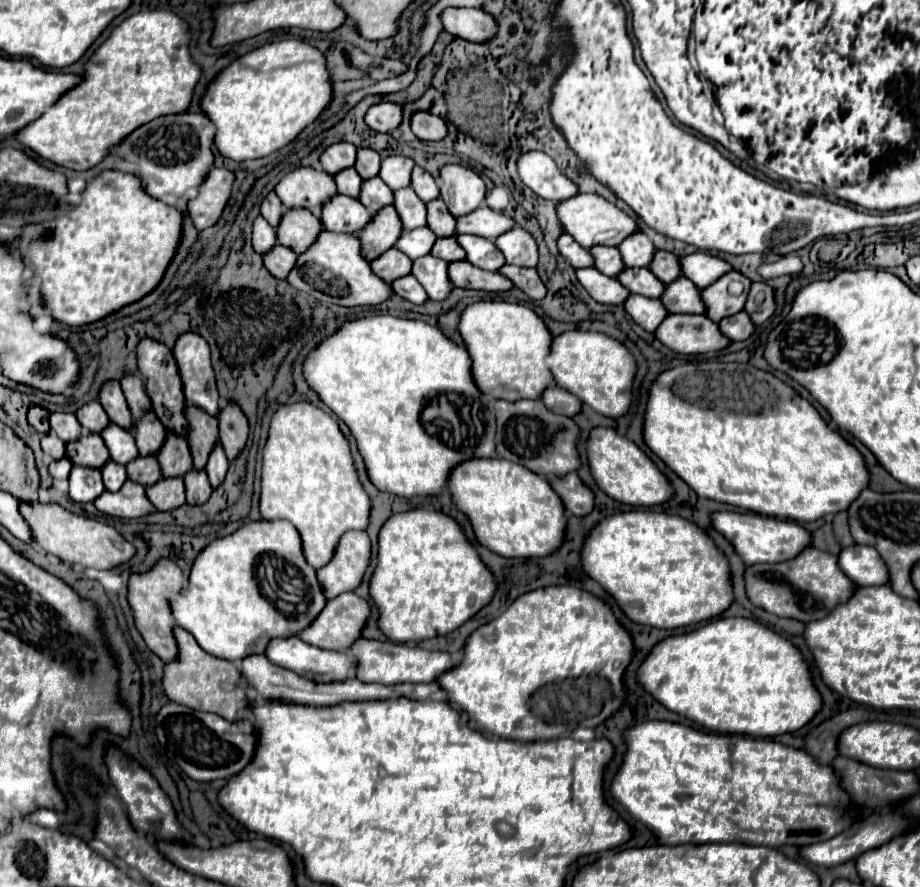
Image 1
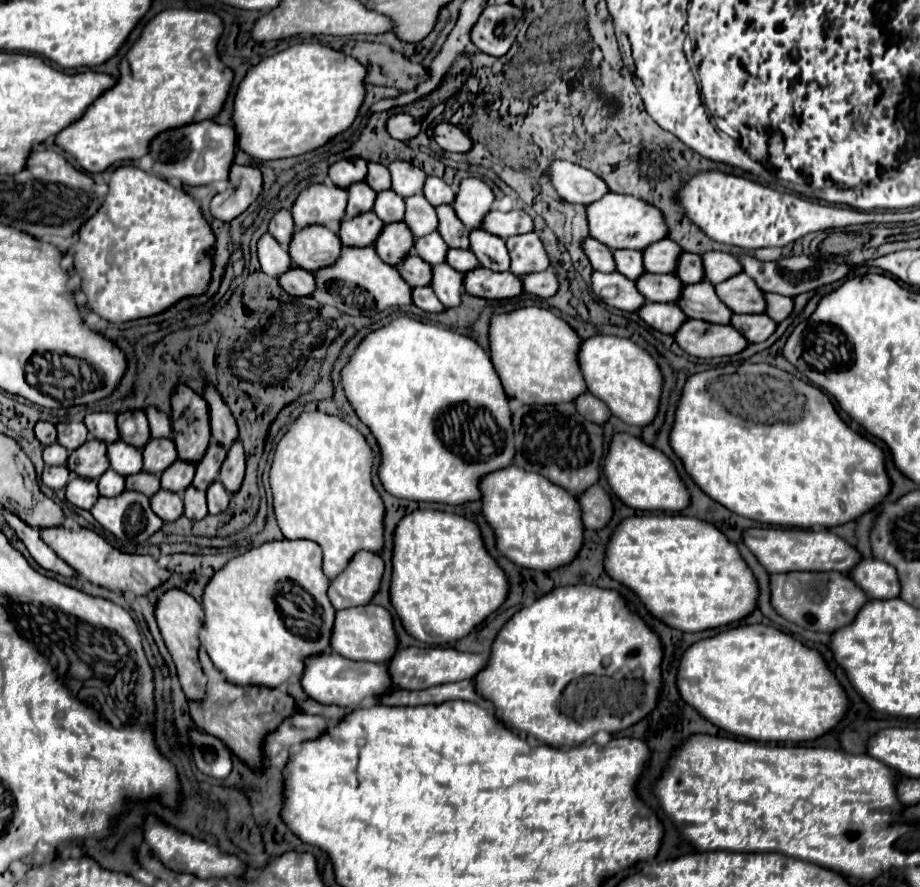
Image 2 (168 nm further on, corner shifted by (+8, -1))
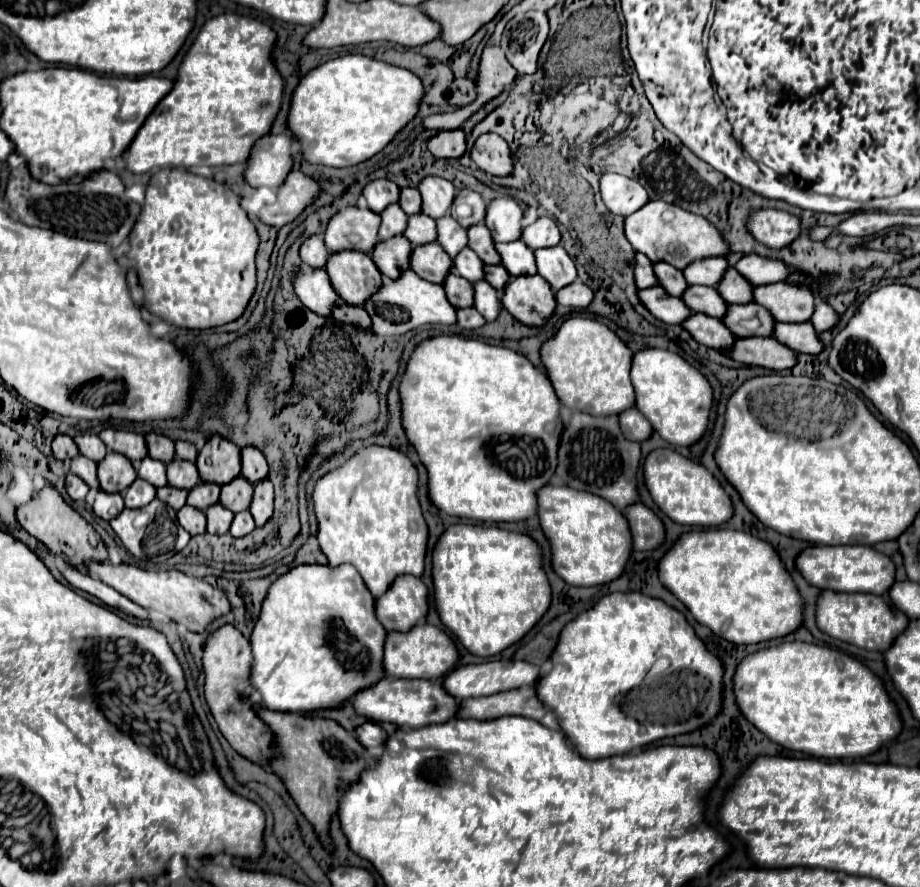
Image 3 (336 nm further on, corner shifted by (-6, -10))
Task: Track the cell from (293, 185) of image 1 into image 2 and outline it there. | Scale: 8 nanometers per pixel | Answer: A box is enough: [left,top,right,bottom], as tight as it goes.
[290,183,346,231]

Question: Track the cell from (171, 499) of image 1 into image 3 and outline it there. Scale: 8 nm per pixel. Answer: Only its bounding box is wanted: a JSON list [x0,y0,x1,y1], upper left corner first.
[178,506,206,536]

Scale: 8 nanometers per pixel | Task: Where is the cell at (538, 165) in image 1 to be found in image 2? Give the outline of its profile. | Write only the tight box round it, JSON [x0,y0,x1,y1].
[546,161,608,205]

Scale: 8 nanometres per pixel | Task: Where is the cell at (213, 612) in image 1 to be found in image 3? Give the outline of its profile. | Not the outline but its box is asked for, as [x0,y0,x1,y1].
[250,564,388,712]

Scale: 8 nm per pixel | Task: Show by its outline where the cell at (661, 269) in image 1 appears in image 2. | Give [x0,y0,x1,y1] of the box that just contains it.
[676,253,704,285]

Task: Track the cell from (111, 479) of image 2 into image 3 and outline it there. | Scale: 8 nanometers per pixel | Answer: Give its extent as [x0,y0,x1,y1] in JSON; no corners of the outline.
[124,478,156,508]

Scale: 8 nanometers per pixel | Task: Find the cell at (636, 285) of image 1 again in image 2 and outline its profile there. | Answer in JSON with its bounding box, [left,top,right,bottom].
[636,273,684,303]

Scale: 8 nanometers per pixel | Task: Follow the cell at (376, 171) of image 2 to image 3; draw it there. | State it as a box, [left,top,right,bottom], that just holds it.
[398,188,422,216]

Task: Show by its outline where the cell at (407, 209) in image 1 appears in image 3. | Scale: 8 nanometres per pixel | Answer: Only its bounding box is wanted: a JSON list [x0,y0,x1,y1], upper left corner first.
[436,216,468,256]

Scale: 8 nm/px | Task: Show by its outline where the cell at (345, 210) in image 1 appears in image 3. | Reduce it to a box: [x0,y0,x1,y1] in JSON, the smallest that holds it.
[372,236,412,280]

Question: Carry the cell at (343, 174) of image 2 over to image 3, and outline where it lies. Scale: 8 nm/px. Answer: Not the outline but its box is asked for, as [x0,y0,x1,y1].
[364,180,400,214]

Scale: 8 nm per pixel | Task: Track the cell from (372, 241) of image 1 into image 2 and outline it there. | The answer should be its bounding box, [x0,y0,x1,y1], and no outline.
[374,221,412,265]

